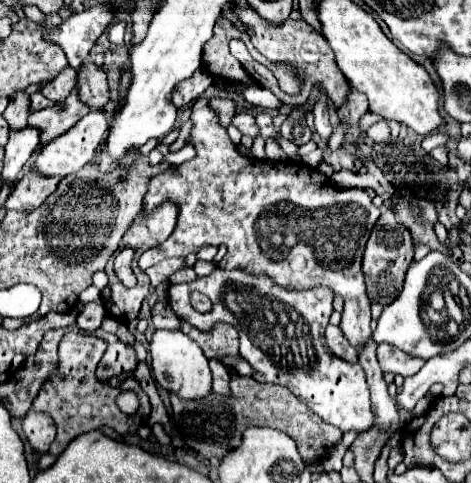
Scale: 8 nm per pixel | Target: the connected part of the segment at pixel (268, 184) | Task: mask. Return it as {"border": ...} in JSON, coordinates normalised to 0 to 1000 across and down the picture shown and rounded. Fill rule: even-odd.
{"border":[[[425,201],[412,209],[403,246],[412,255],[403,292],[412,292],[420,321],[408,333],[382,342],[369,358],[352,354],[331,362],[314,383],[314,400],[306,408],[310,437],[323,437],[323,429],[335,429],[340,420],[348,420],[348,412],[369,416],[382,429],[378,466],[361,487],[361,495],[297,528],[293,553],[310,561],[314,553],[340,545],[352,532],[399,532],[408,524],[420,524],[429,507],[476,503],[484,511],[484,524],[463,545],[463,553],[480,561],[514,557],[514,561],[531,561],[535,569],[569,569],[582,586],[620,602],[667,598],[679,590],[696,594],[730,619],[730,644],[726,644],[726,669],[722,669],[730,698],[752,718],[773,710],[773,702],[790,698],[790,685],[786,685],[790,627],[777,611],[769,528],[773,528],[777,499],[807,449],[807,433],[790,420],[786,404],[773,391],[752,391],[752,387],[718,391],[701,379],[696,366],[688,366],[684,358],[641,337],[548,333],[548,329],[510,321],[505,308],[497,308],[497,296],[488,292],[480,267],[467,259],[463,234],[446,222],[446,209],[437,201]],[[590,499],[603,499],[599,532],[590,532]]]}

